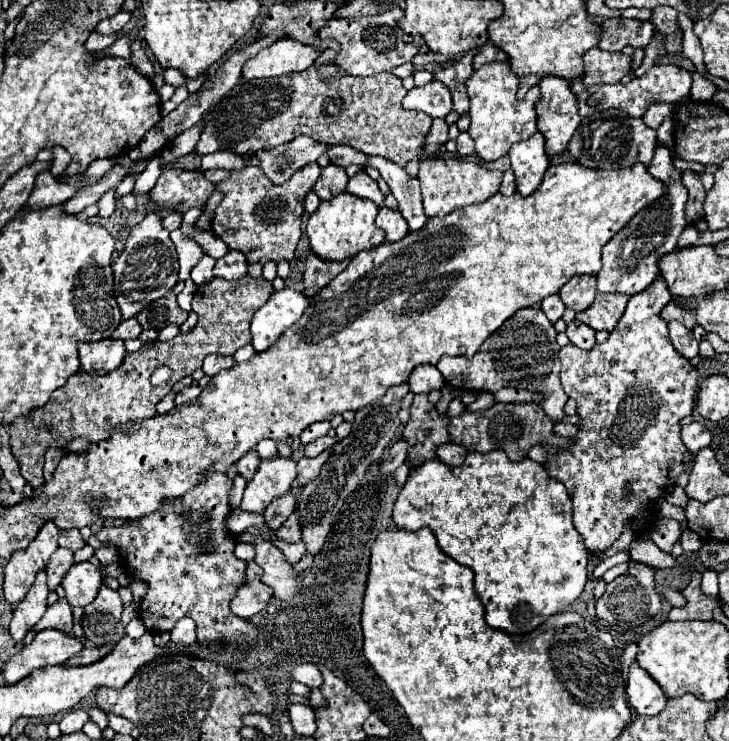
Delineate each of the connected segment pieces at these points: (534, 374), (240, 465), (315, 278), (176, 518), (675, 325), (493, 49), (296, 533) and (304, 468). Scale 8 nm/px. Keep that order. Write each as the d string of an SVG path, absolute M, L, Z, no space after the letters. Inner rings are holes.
M539 306L523 308L515 312L507 322L487 338L473 358L463 356L443 356L437 364L437 370L443 374L445 382L457 390L481 390L497 392L505 386L517 390L529 390L543 396L543 412L557 424L565 418L565 402L569 396L563 392L559 382L559 344L555 342L555 328L543 314Z
M251 450L249 454L245 454L243 458L239 458L239 462L235 464L237 466L237 472L245 478L245 480L249 480L251 478L251 474L255 472L255 466L259 464L259 454L255 452L255 450Z
M309 252L305 258L305 274L303 274L303 284L305 284L305 296L313 298L319 290L323 290L339 272L343 272L349 264L349 258L341 262L329 262L319 258L317 254Z
M211 472L203 482L193 486L187 494L175 500L167 500L155 510L137 520L127 520L123 526L101 528L97 538L103 546L115 546L123 558L123 568L131 578L139 578L147 582L147 596L141 600L139 618L147 626L149 632L171 632L175 622L183 616L189 616L197 624L197 642L201 646L213 648L219 646L219 664L229 670L241 670L239 664L247 656L247 648L257 638L257 626L245 618L239 618L231 612L229 604L235 598L237 590L245 584L245 560L235 556L235 536L227 530L225 520L231 512L229 506L229 492L233 488L233 480L223 472Z
M679 320L669 322L669 338L681 356L693 358L699 354L699 342L693 338L693 330L687 328L683 322Z
M487 42L483 48L479 48L479 50L477 50L475 60L473 60L473 66L475 66L475 68L479 68L479 66L483 66L483 64L491 62L491 60L497 60L497 58L499 58L499 48L497 48L497 46L493 46L491 42Z
M295 514L291 518L287 518L287 522L275 532L275 536L283 542L301 542L301 530L299 530L299 520L295 518Z
M333 448L321 452L321 454L315 456L315 458L301 458L301 460L297 462L299 474L297 474L297 480L295 480L295 482L297 482L299 486L305 486L305 484L313 482L313 480L319 476L321 466L323 466L323 462L327 462L327 458L331 456L331 452L333 452Z

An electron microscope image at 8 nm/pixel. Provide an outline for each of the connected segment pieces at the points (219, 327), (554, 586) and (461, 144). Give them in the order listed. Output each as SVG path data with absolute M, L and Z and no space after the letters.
M245 274L239 280L213 278L199 286L193 294L193 310L197 312L197 324L187 334L177 334L169 342L149 342L137 352L127 352L123 364L109 374L73 374L61 388L57 388L51 400L27 416L19 416L9 424L9 444L15 460L19 462L21 476L37 490L43 484L43 456L47 448L65 448L75 438L85 438L89 442L101 442L107 430L123 426L133 420L143 420L155 416L155 404L169 394L163 386L153 386L149 382L151 372L157 366L169 366L173 370L171 388L183 376L191 376L193 370L201 368L203 358L209 354L233 356L235 350L251 342L249 322L253 314L269 300L273 294L273 284L263 276L253 278Z
M491 450L487 454L467 452L467 456L465 456L465 460L463 460L461 466L449 466L449 464L441 462L439 458L427 460L421 466L417 466L415 470L411 470L405 486L401 488L399 498L395 500L395 506L393 506L393 522L401 530L419 530L423 526L429 526L433 530L433 534L437 536L439 548L447 556L451 556L455 562L465 564L465 566L469 566L475 572L475 594L479 596L481 604L485 606L485 620L487 620L487 624L491 628L503 630L507 634L527 634L527 632L535 630L539 624L543 624L547 616L557 614L557 612L563 612L569 604L573 604L581 596L581 592L585 588L585 582L589 578L589 574L587 574L589 552L587 552L587 548L583 544L581 534L575 530L575 526L571 522L571 498L569 498L565 486L559 484L557 480L553 480L547 474L547 470L545 470L543 464L533 462L531 458L523 458L519 462L513 462L513 460L507 458L507 454L503 450Z
M461 132L459 138L457 138L457 154L467 156L467 154L473 154L473 152L475 152L475 144L473 144L471 136L467 132Z

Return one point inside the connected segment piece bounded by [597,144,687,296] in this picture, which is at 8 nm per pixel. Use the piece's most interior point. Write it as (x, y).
(629, 259)

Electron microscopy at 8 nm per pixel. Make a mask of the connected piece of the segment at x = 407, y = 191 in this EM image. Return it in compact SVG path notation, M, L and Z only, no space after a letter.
M367 156L365 166L379 170L381 178L389 184L391 194L397 198L399 210L403 212L403 218L407 220L409 230L419 230L427 222L427 216L421 206L419 180L411 178L403 168L399 168L397 164L381 156Z

